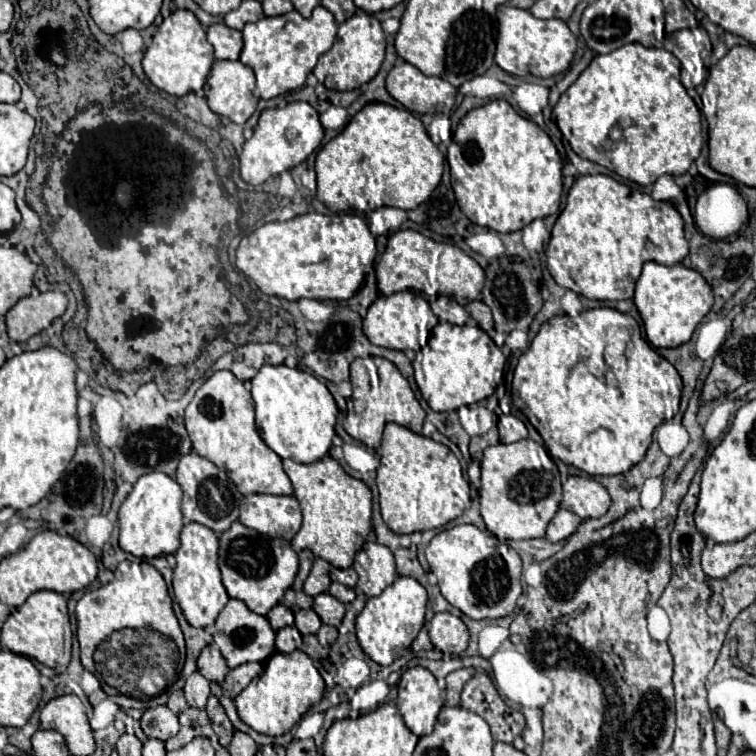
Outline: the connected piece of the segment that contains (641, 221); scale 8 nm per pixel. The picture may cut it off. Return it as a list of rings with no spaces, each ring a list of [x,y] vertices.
[[[583,175],[577,177],[567,205],[553,225],[547,245],[547,269],[553,279],[587,299],[631,299],[641,267],[647,261],[661,265],[677,265],[689,253],[687,239],[683,235],[683,219],[679,211],[667,201],[655,201],[651,195],[627,187],[609,175]]]

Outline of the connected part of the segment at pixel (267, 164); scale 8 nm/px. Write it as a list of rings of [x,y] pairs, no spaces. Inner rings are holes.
[[[297,101],[289,103],[283,109],[267,109],[261,113],[253,137],[245,141],[243,151],[239,155],[241,179],[251,185],[261,185],[269,177],[293,169],[321,145],[321,139],[323,127],[319,123],[319,113],[309,103]]]

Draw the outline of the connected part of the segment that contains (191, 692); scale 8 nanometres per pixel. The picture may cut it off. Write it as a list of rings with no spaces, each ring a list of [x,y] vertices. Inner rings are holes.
[[[195,671],[193,675],[187,677],[183,693],[185,693],[189,707],[203,709],[207,705],[207,697],[209,697],[209,681],[199,671]]]

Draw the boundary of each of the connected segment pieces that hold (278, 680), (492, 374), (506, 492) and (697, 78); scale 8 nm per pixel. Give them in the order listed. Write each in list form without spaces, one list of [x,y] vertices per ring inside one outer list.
[[[303,651],[293,653],[273,653],[265,661],[265,669],[261,675],[257,675],[237,697],[235,707],[245,725],[255,729],[257,733],[263,733],[267,737],[279,737],[293,729],[293,725],[301,719],[301,715],[319,699],[323,697],[325,681],[315,669],[309,655]]]
[[[437,323],[429,333],[427,345],[416,353],[412,365],[417,387],[429,407],[433,411],[455,411],[493,395],[503,380],[506,362],[501,349],[483,329]]]
[[[531,439],[487,447],[481,461],[479,489],[481,515],[487,529],[499,541],[543,537],[545,527],[557,513],[561,501],[561,480],[558,476],[557,466],[544,446]]]
[[[703,27],[681,29],[665,37],[665,49],[681,63],[681,83],[693,89],[703,83],[711,63],[711,41]]]

